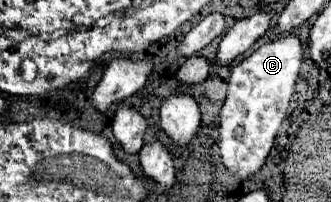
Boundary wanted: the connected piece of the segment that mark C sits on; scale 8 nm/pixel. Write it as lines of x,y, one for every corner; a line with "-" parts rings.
289,32
279,40
267,40
251,56
231,68
227,98
219,116
219,154
231,174
243,178
257,172
265,164
285,118
303,62
303,42
297,34

